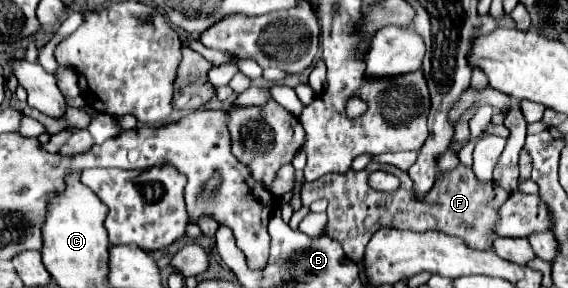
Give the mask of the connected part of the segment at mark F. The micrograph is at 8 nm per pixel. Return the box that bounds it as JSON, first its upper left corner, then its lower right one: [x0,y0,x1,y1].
[301,162,509,262]

